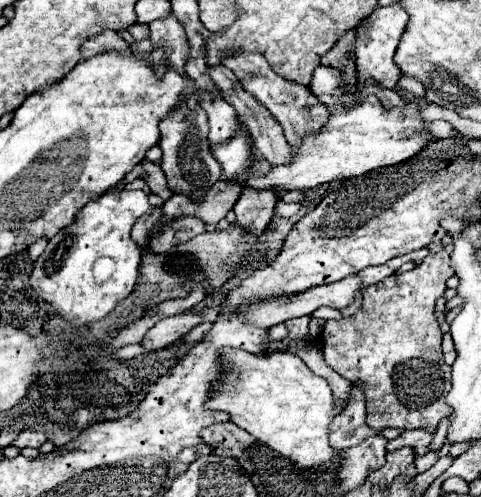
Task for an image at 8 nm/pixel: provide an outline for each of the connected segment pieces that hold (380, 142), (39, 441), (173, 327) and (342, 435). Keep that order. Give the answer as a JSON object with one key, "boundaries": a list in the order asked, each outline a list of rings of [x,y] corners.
{"boundaries":[[[[376,96],[362,98],[354,106],[330,106],[330,116],[322,130],[304,136],[300,146],[292,146],[292,160],[280,166],[270,166],[268,174],[254,174],[254,166],[260,160],[260,156],[254,154],[254,144],[250,142],[250,136],[244,130],[242,120],[238,120],[240,128],[236,136],[230,138],[226,144],[210,144],[210,154],[220,164],[222,178],[228,182],[238,182],[242,188],[274,192],[312,190],[320,184],[362,176],[374,168],[404,162],[412,158],[416,152],[420,152],[422,144],[428,144],[428,140],[432,140],[432,136],[424,130],[426,122],[422,122],[418,116],[418,106],[426,104],[426,100],[404,98],[404,102],[404,110],[386,110],[382,108]]],[[[24,430],[24,432],[18,436],[18,440],[14,442],[14,446],[18,446],[18,448],[26,448],[26,446],[40,448],[46,440],[48,440],[48,434],[44,434],[44,432],[38,432],[38,430]]],[[[214,306],[214,308],[202,308],[200,312],[188,310],[188,312],[164,318],[164,320],[160,320],[156,326],[152,326],[146,332],[146,336],[142,338],[140,344],[142,344],[142,348],[144,348],[146,354],[156,352],[156,350],[172,344],[180,336],[188,334],[200,322],[214,322],[220,312],[222,312],[222,306]]],[[[352,384],[350,390],[350,402],[346,410],[332,422],[330,440],[334,448],[346,450],[350,446],[360,444],[364,438],[368,438],[374,430],[366,424],[366,404],[364,404],[364,392],[358,384]]]]}

